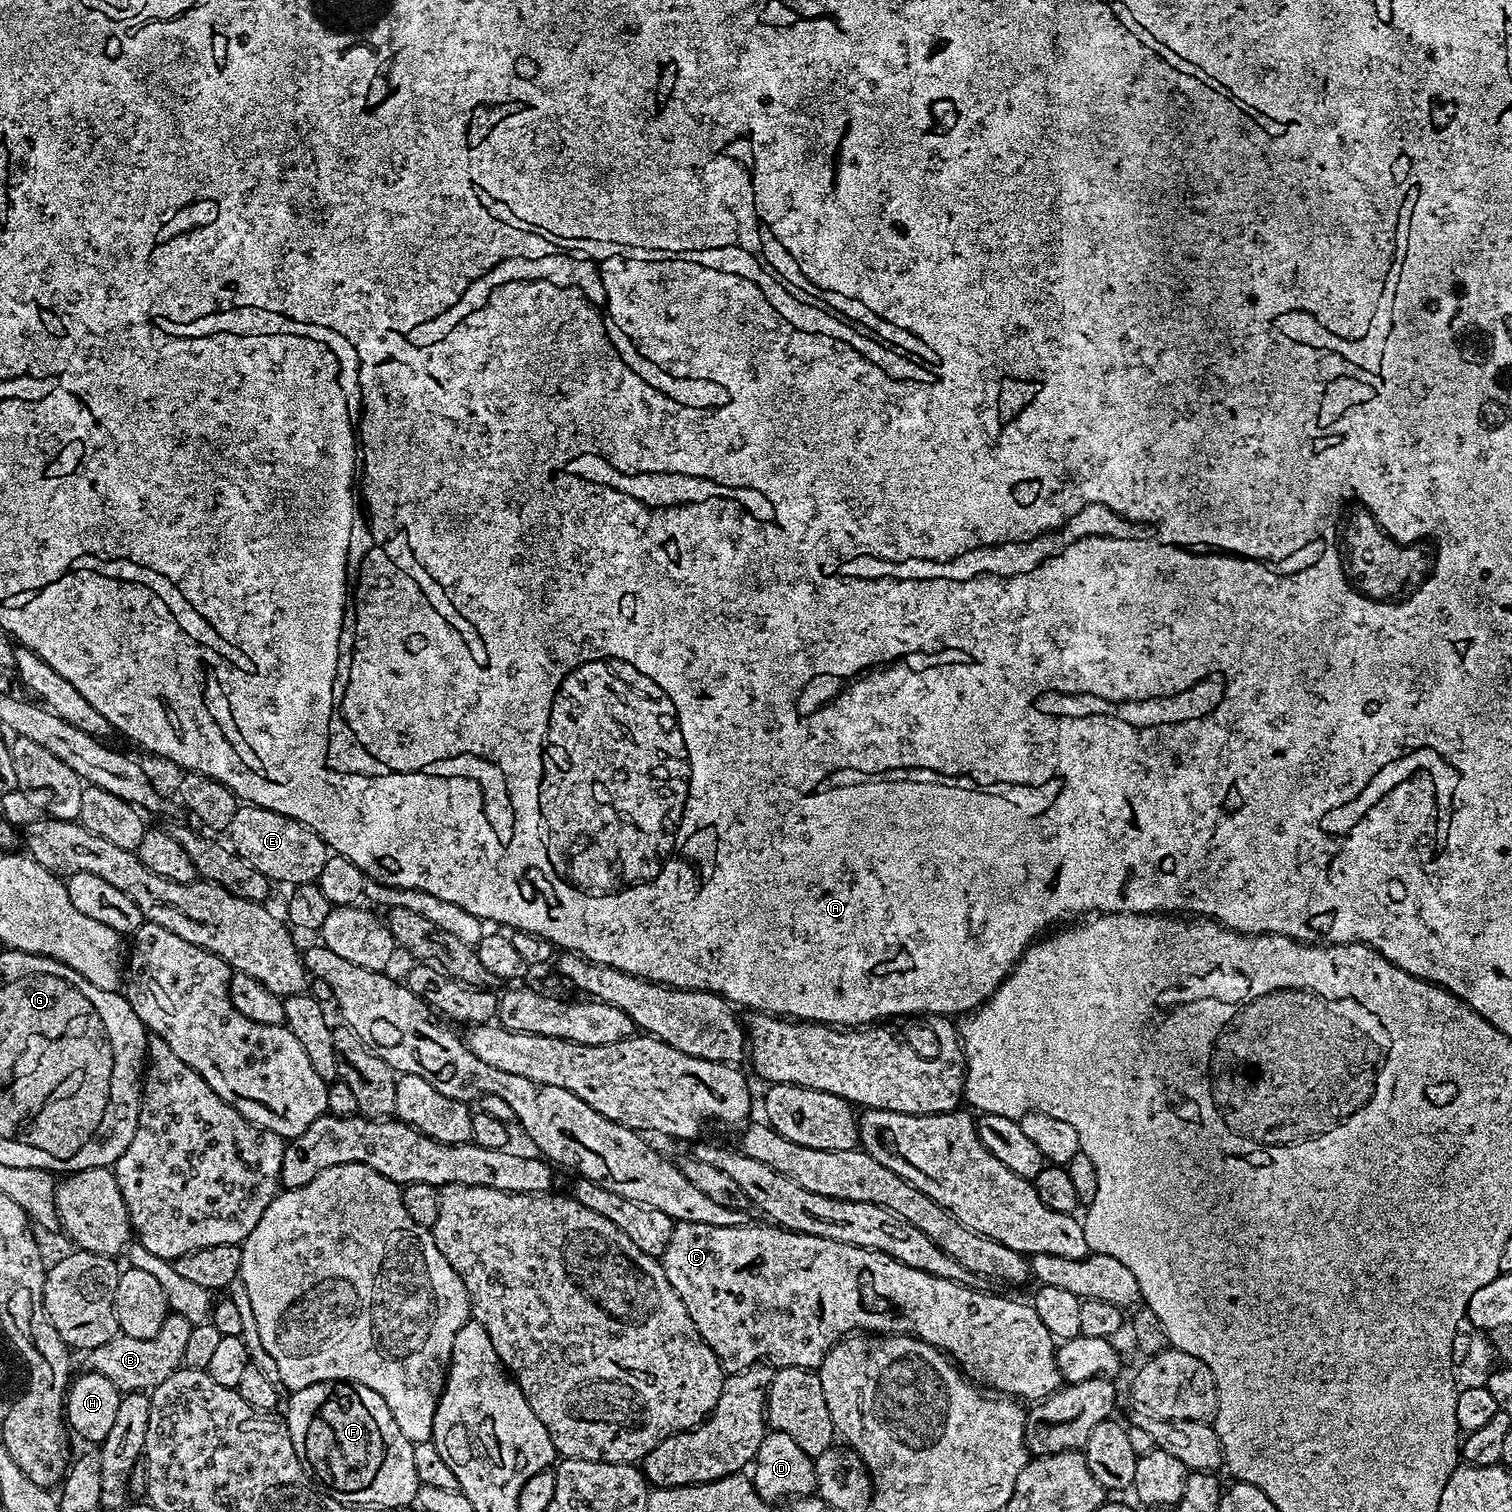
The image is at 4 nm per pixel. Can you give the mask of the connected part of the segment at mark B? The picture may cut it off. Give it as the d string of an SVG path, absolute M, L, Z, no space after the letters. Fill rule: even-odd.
M169 1314L162 1322L162 1328L154 1338L130 1338L117 1334L110 1338L110 1342L102 1342L102 1346L91 1349L87 1353L87 1367L93 1372L102 1374L114 1382L114 1386L121 1393L130 1392L151 1393L170 1374L174 1374L182 1364L182 1350L186 1350L186 1341L190 1339L192 1324L181 1316Z

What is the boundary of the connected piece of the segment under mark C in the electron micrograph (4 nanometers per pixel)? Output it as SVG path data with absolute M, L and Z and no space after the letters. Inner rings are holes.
M676 1222L672 1226L670 1240L666 1242L663 1253L659 1257L659 1262L664 1267L664 1273L670 1286L674 1286L678 1298L682 1298L682 1306L686 1306L698 1334L702 1334L702 1338L714 1350L714 1354L720 1360L720 1369L725 1374L747 1372L761 1362L773 1369L810 1368L816 1370L819 1369L825 1354L833 1345L839 1343L845 1336L855 1333L857 1330L863 1330L868 1334L917 1336L922 1342L939 1348L945 1356L955 1361L969 1381L980 1386L989 1384L990 1387L1000 1391L997 1393L1008 1398L1025 1396L1026 1399L1030 1400L1029 1402L1040 1402L1061 1387L1062 1377L1060 1371L1056 1369L1057 1345L1054 1343L1050 1330L1046 1330L1046 1326L1042 1326L1042 1318L1038 1318L1031 1303L1024 1301L1023 1304L1020 1300L1011 1300L1010 1297L999 1296L996 1292L979 1292L976 1288L967 1288L969 1286L967 1283L947 1280L929 1272L916 1270L914 1266L906 1266L902 1262L890 1258L890 1254L879 1252L873 1248L854 1246L805 1232L789 1232L786 1228L773 1226L768 1222L763 1223L745 1222L738 1226L706 1226L698 1222Z

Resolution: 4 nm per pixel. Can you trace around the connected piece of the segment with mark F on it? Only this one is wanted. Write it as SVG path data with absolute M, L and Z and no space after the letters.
M327 1380L292 1392L289 1397L286 1427L290 1442L311 1483L331 1503L357 1504L360 1508L367 1504L373 1504L376 1508L404 1508L415 1501L421 1483L414 1470L414 1445L398 1430L390 1410L382 1398L374 1394L374 1390L361 1384Z

